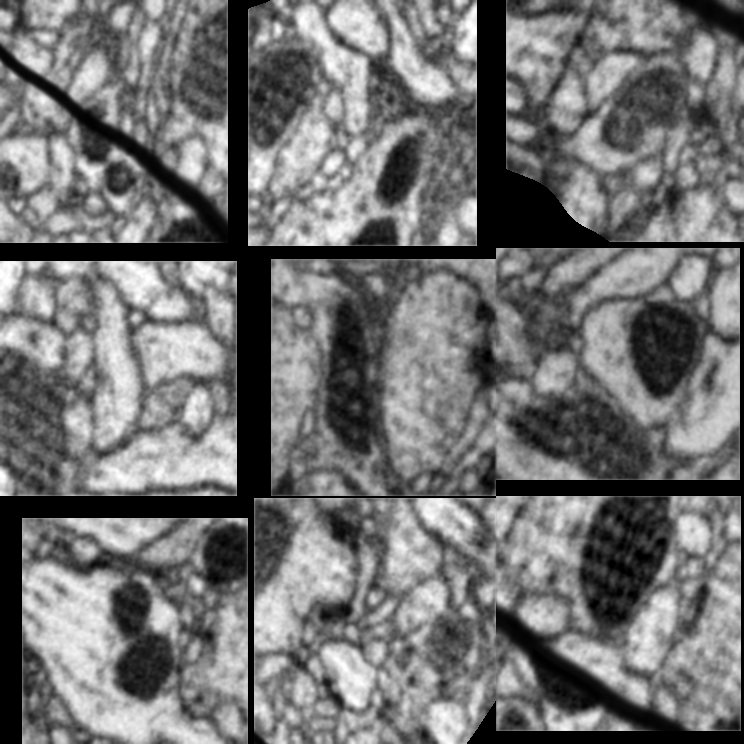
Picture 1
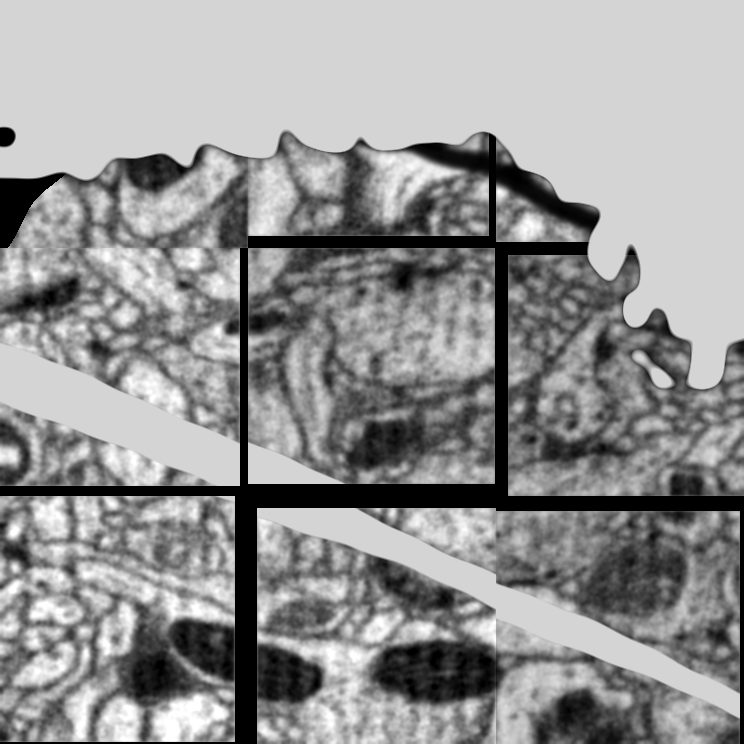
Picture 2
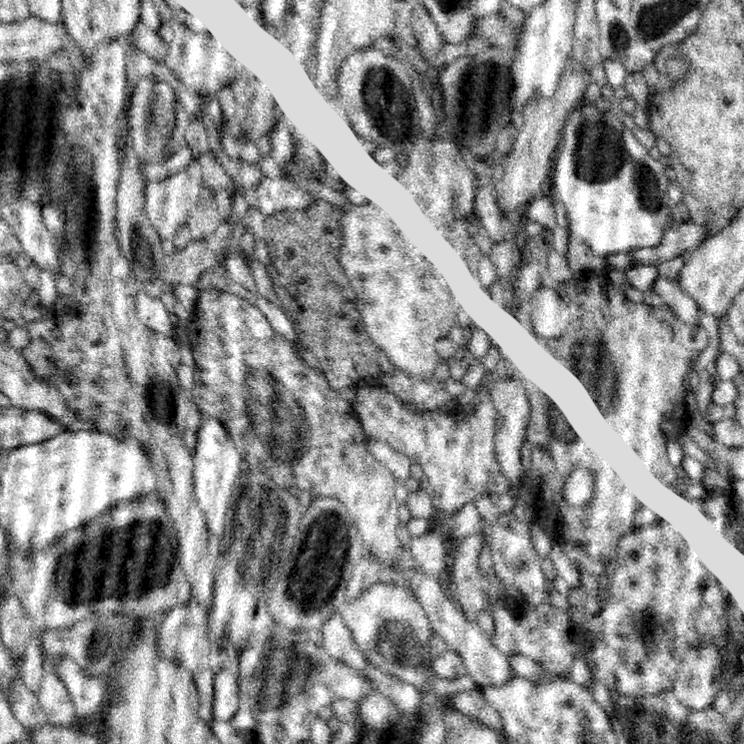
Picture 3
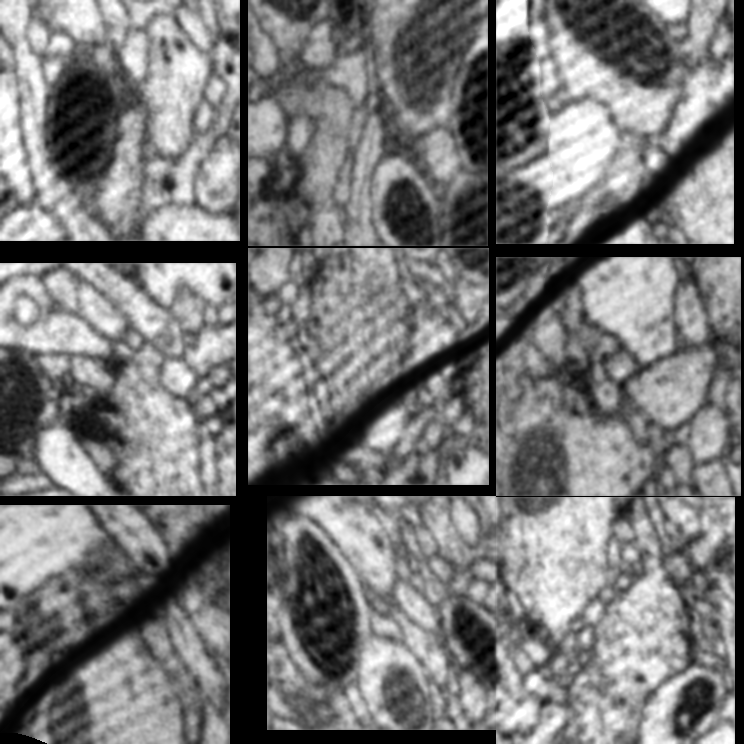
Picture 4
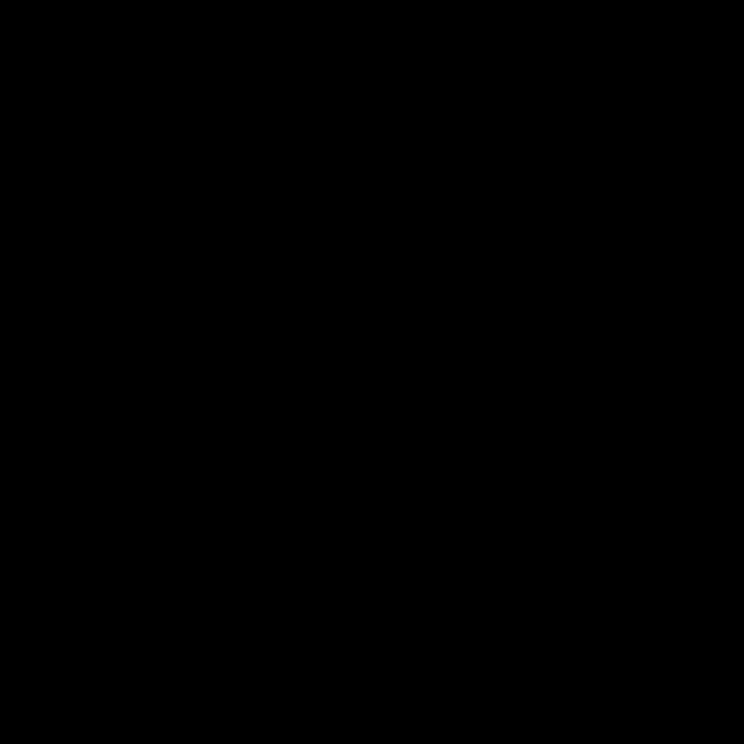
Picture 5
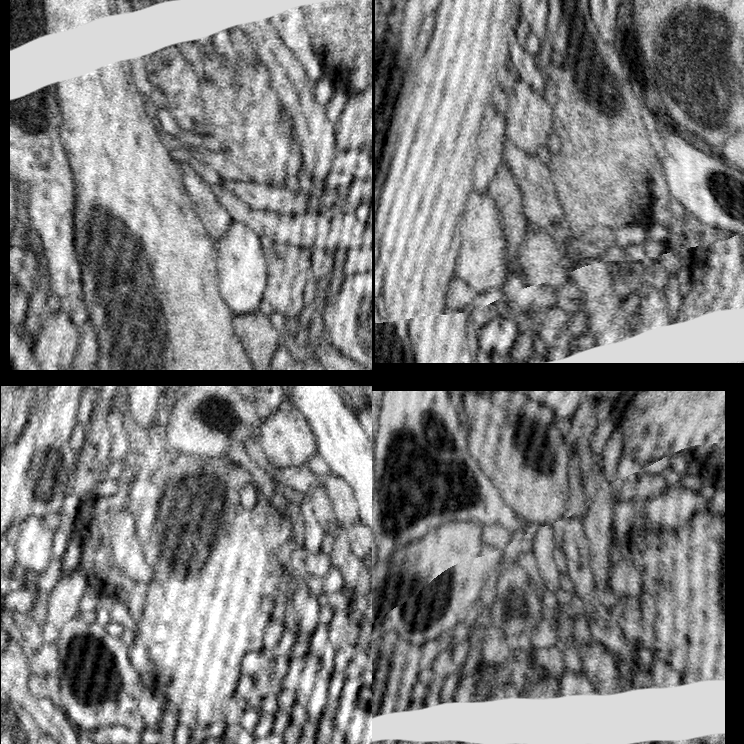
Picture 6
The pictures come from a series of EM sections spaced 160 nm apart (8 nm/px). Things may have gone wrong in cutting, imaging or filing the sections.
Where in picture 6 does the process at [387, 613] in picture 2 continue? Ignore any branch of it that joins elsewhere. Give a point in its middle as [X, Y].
[496, 337]

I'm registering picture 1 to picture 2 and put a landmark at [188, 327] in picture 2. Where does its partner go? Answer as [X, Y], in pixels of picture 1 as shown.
[212, 400]

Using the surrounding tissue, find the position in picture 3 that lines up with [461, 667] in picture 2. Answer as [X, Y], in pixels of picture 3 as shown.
[157, 392]

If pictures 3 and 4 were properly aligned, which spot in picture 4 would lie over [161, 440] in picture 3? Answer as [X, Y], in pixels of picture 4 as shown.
[169, 524]

